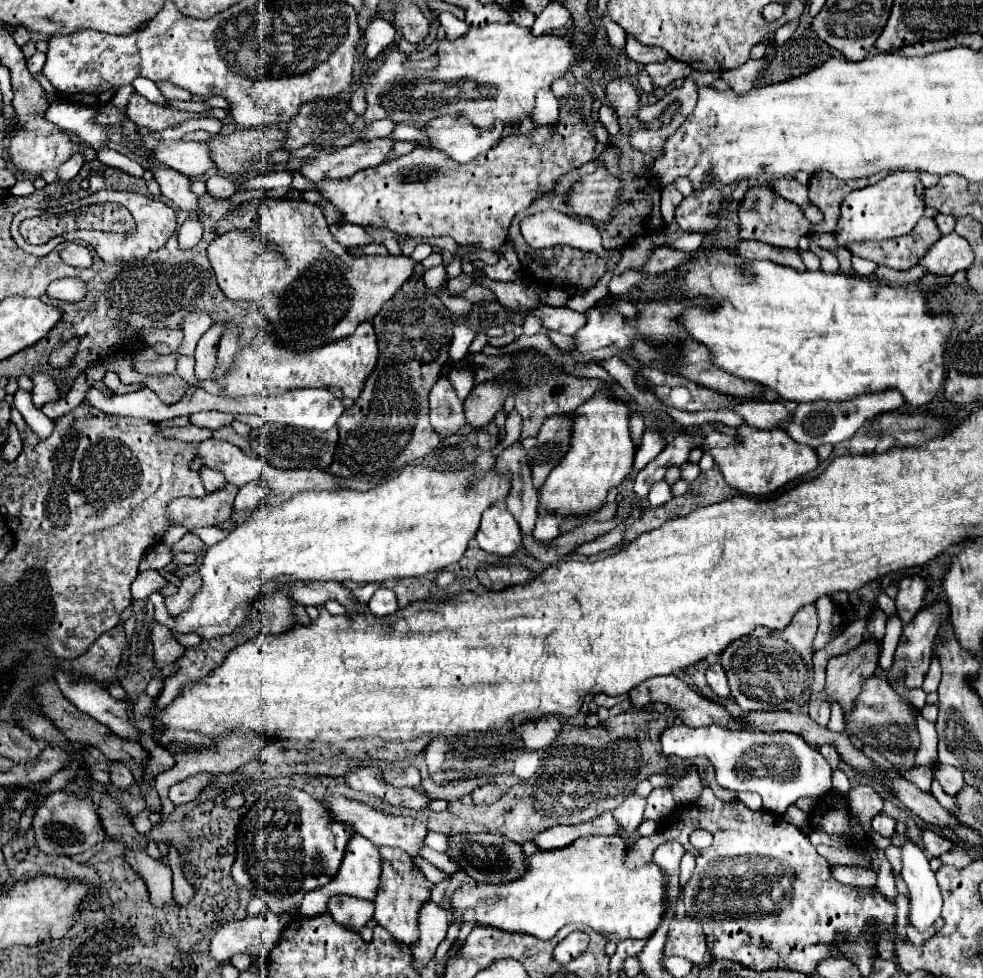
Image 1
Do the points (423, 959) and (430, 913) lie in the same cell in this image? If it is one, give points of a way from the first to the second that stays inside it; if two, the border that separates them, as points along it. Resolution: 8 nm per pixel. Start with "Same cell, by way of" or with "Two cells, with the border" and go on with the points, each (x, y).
Same cell, by way of (426, 936)

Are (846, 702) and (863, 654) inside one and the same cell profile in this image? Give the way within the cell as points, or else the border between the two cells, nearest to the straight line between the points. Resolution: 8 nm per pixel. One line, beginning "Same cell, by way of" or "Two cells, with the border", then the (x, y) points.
Same cell, by way of (843, 676)

